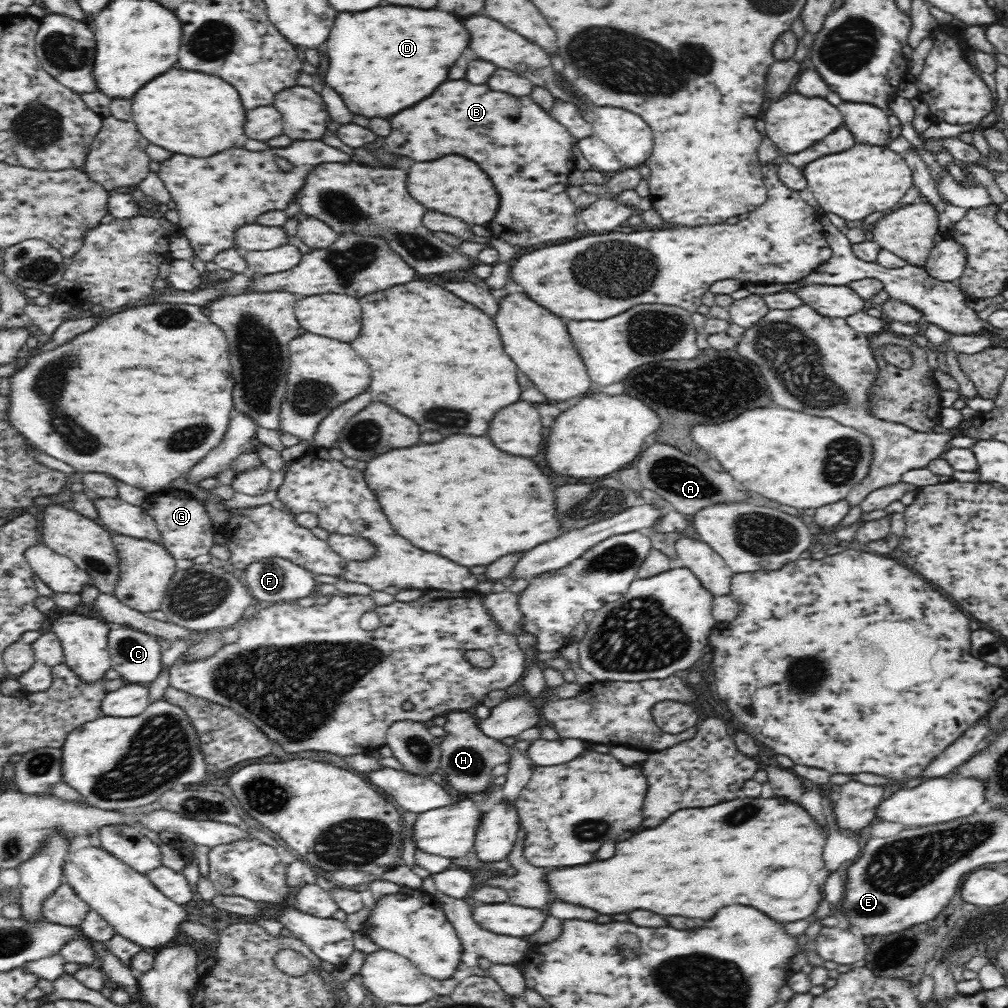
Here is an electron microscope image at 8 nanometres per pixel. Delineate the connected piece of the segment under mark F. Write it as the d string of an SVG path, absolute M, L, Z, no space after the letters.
M272 557L249 564L244 570L244 580L248 592L256 599L258 605L274 604L278 602L293 602L298 598L313 596L319 586L314 581L316 574L310 570L286 559Z

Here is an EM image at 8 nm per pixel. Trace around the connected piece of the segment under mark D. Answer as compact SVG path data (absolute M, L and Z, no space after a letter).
M378 6L368 12L342 12L334 19L324 45L329 58L325 82L344 98L350 112L388 118L418 104L446 82L448 70L468 44L470 32L460 18L436 8Z

